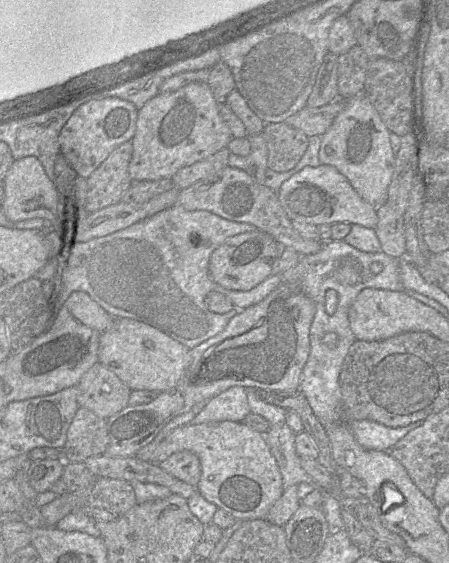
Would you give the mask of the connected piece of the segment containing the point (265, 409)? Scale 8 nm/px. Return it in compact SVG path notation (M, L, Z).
M246 388L250 413L258 414L269 423L265 434L269 449L274 456L282 475L284 489L300 483L314 483L301 467L300 457L295 450L295 433L286 422L286 410L264 402L257 389Z

